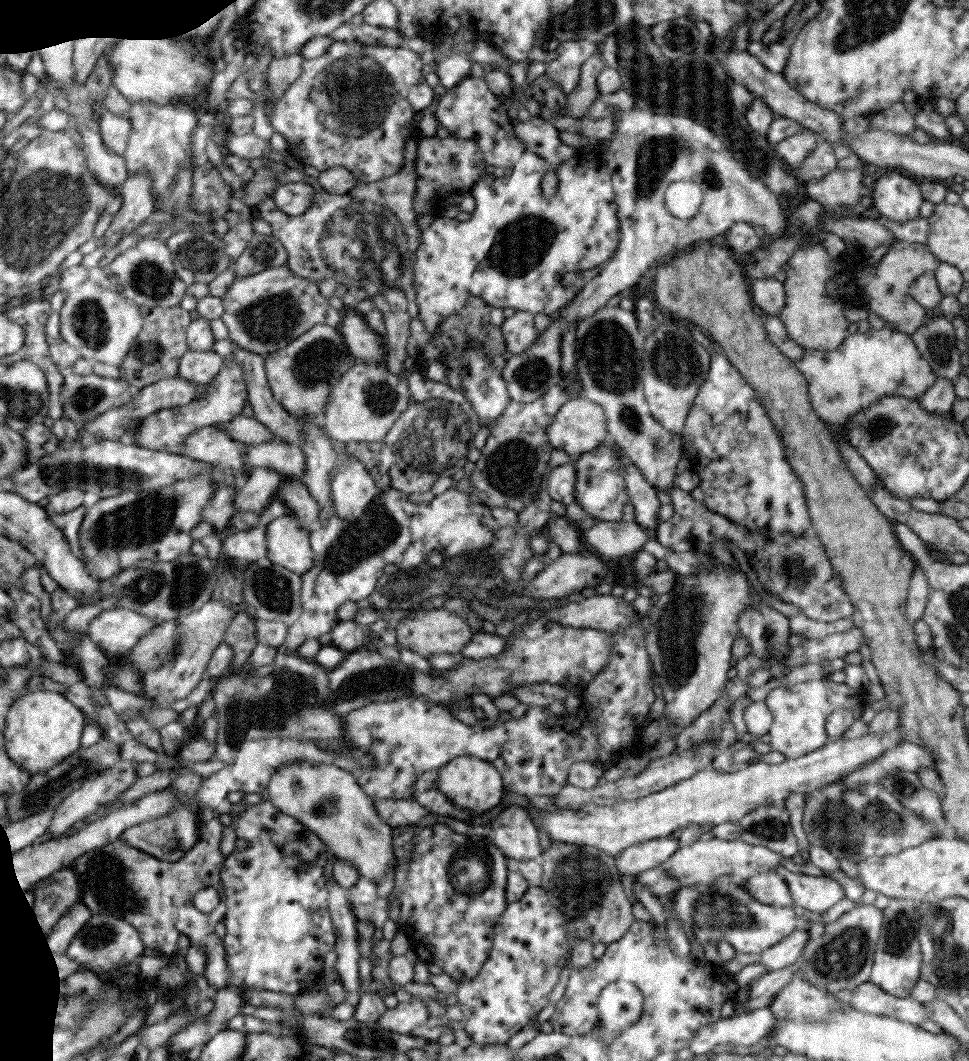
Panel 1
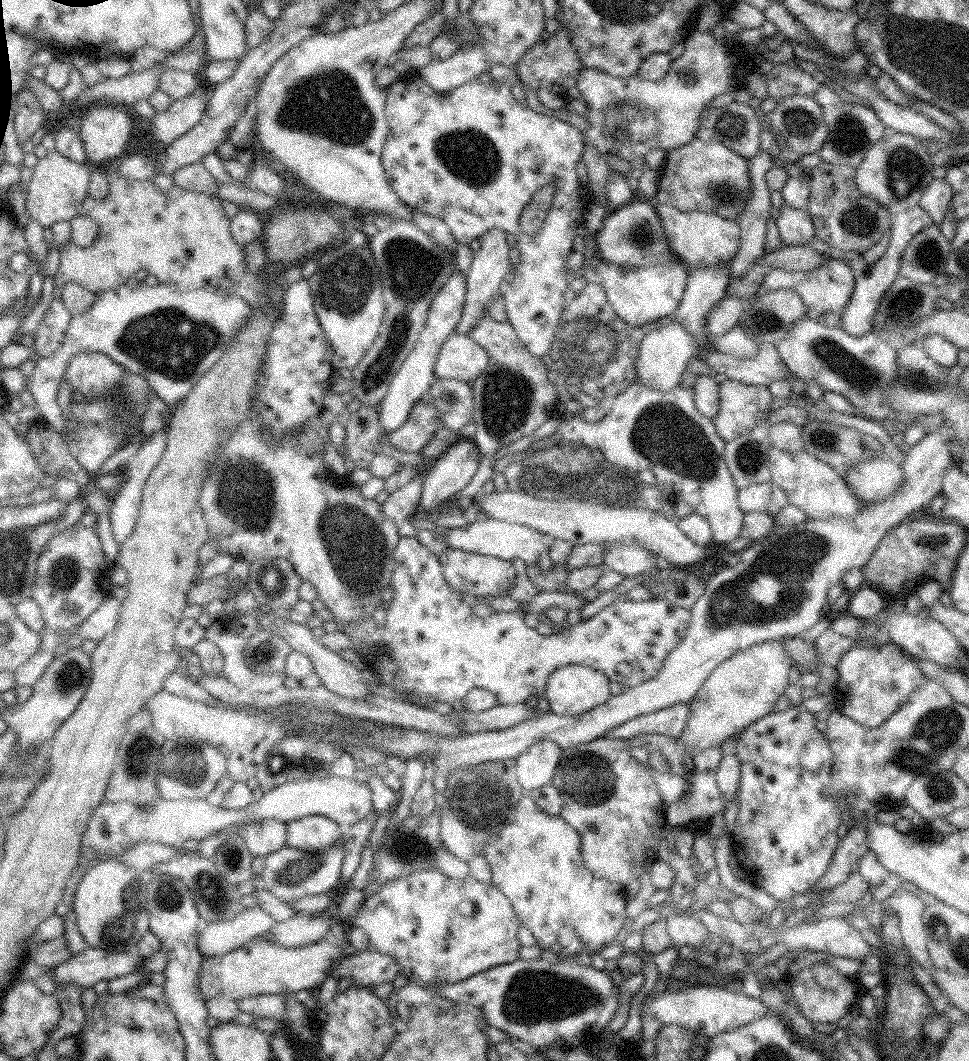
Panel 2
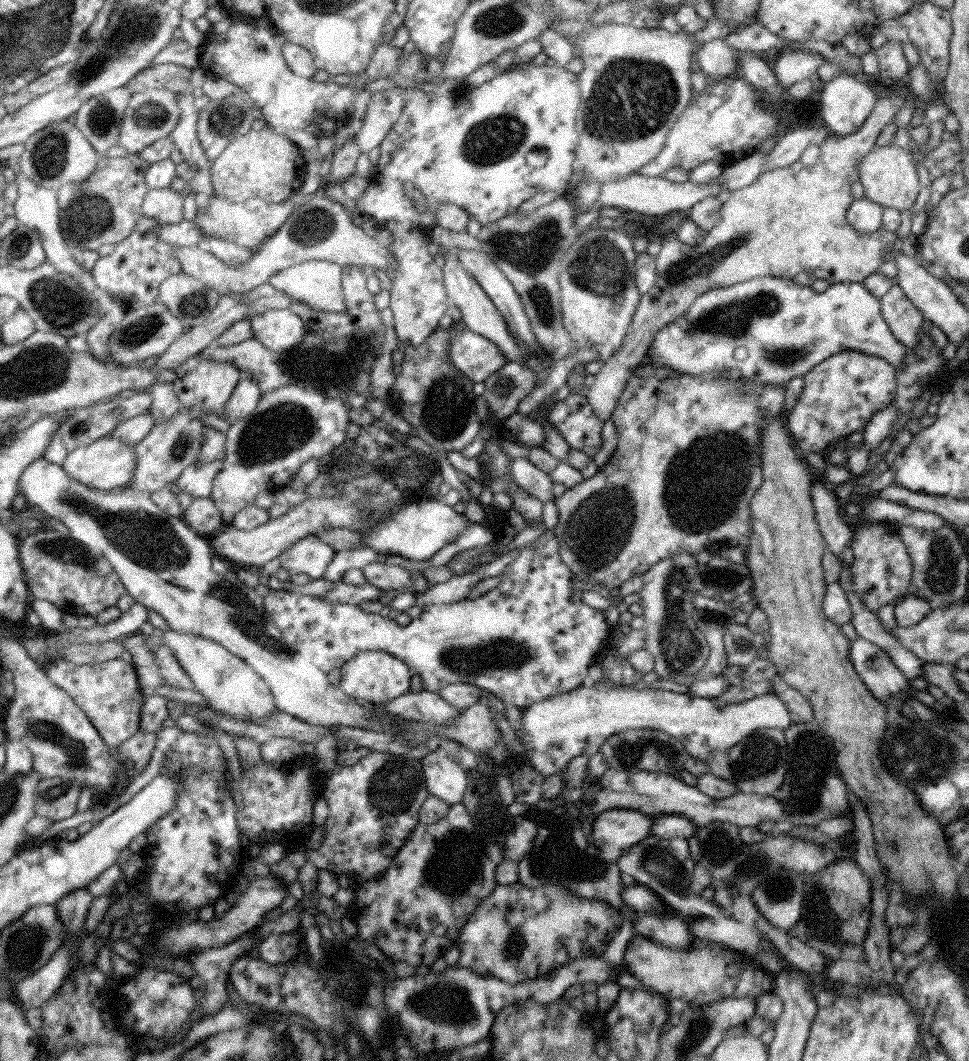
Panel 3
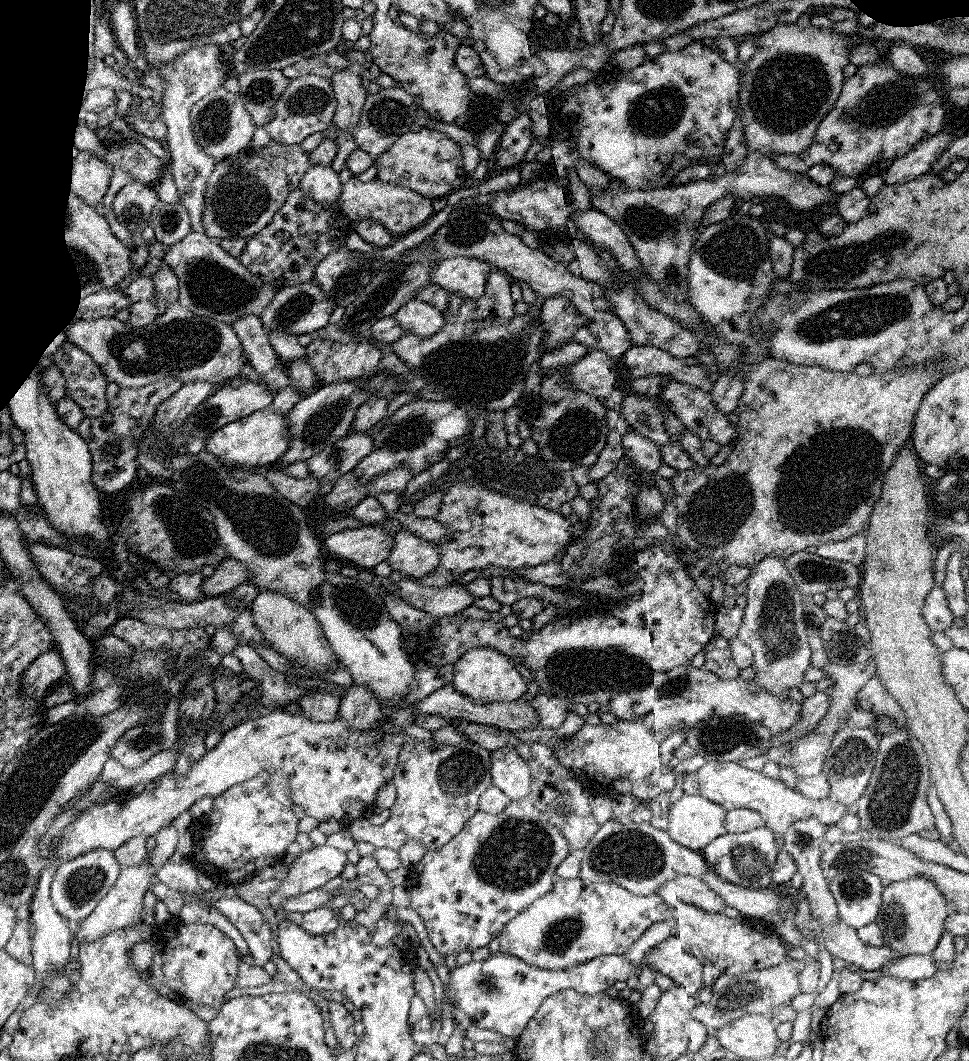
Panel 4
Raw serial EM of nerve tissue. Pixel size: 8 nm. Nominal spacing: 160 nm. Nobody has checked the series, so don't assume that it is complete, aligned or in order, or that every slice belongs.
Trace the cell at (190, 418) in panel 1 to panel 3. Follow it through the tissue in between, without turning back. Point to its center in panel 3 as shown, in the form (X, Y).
(132, 274)

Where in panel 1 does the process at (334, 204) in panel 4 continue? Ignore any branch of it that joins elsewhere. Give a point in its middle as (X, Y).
(200, 368)

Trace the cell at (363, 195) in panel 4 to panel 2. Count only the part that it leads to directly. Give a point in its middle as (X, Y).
(698, 239)

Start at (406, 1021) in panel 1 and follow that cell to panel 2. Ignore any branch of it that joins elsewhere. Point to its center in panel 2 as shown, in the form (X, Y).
(683, 931)

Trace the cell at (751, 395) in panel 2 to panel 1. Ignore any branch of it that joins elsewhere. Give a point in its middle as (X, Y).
(288, 543)

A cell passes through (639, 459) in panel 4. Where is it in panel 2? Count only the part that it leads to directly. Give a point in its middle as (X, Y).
(404, 502)

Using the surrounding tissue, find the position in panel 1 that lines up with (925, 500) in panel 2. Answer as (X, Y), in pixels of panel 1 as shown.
(98, 644)

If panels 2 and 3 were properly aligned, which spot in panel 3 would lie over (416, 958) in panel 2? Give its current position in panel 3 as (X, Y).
(569, 967)

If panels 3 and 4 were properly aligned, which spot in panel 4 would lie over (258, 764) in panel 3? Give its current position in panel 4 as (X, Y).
(326, 736)

